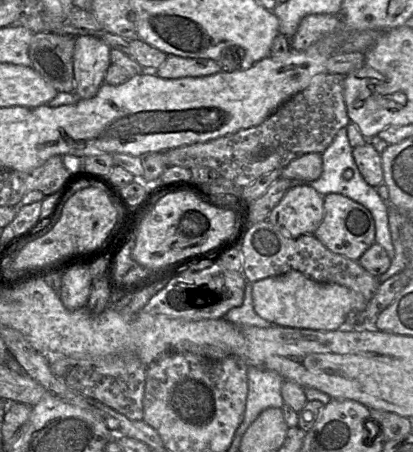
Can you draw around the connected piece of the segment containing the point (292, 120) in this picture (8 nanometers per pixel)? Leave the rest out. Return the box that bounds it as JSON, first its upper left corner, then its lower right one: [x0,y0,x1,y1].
[164,74,350,188]

